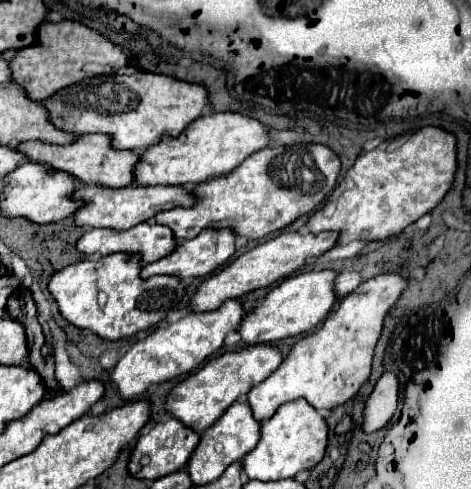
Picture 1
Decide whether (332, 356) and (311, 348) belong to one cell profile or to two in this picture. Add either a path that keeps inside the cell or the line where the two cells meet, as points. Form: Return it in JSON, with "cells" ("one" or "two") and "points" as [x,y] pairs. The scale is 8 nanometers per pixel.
{"cells":"one","points":[[320,352]]}

